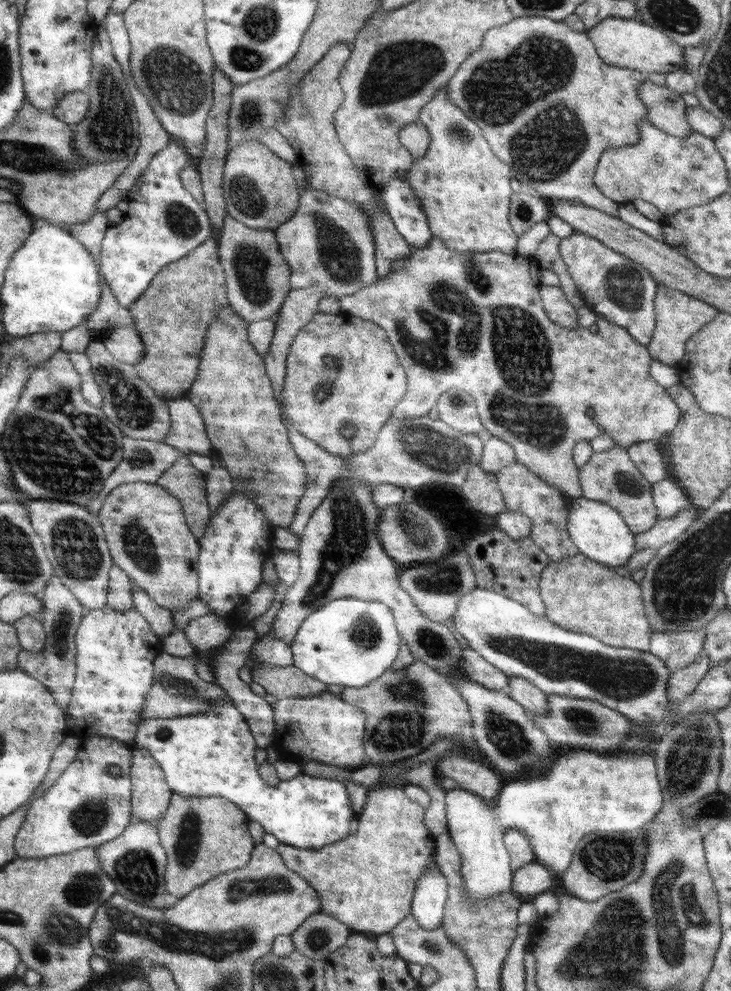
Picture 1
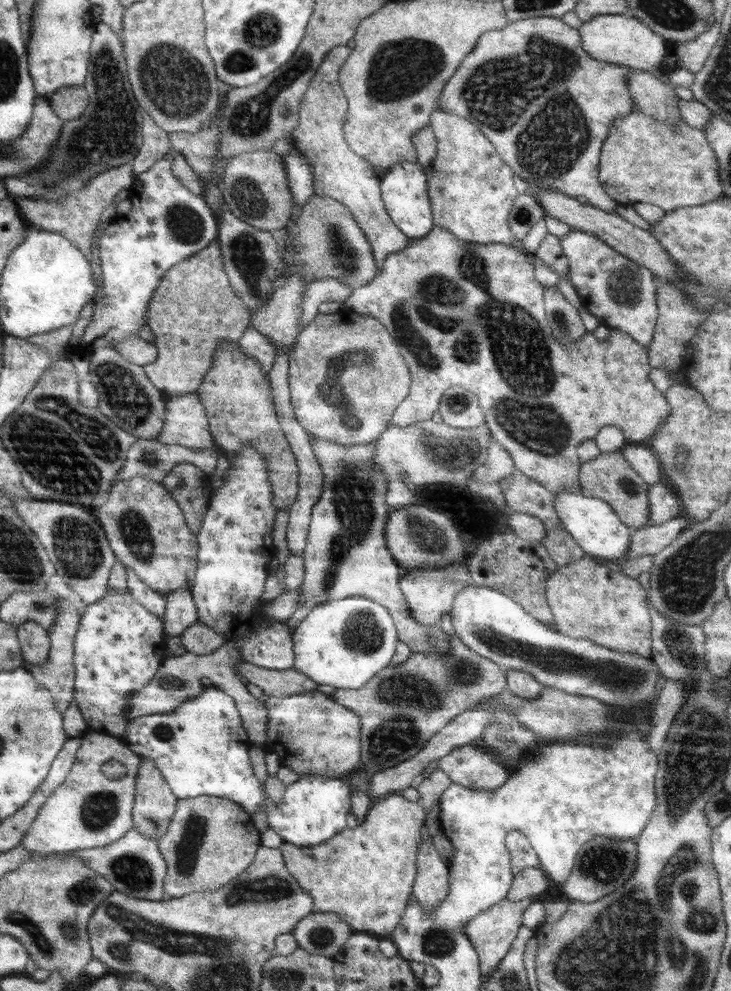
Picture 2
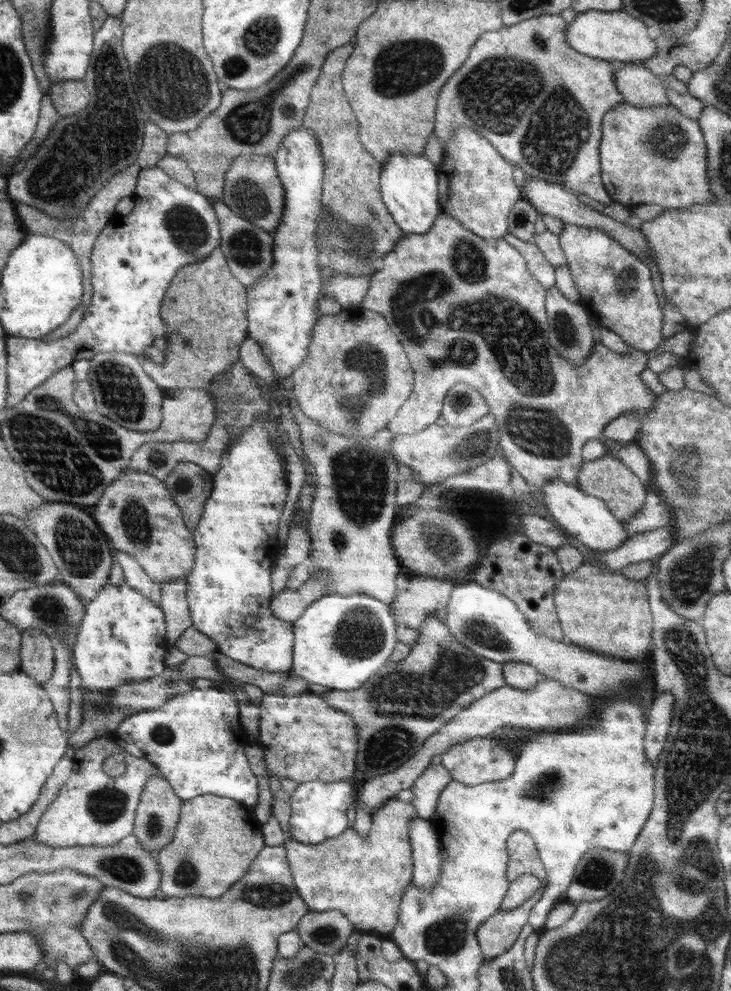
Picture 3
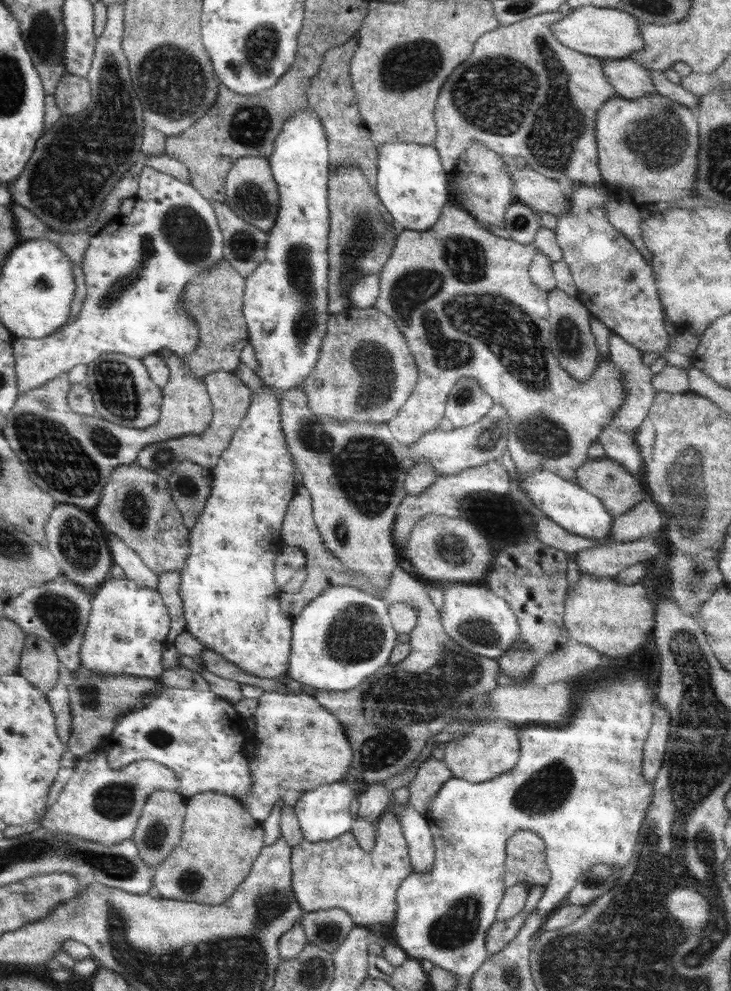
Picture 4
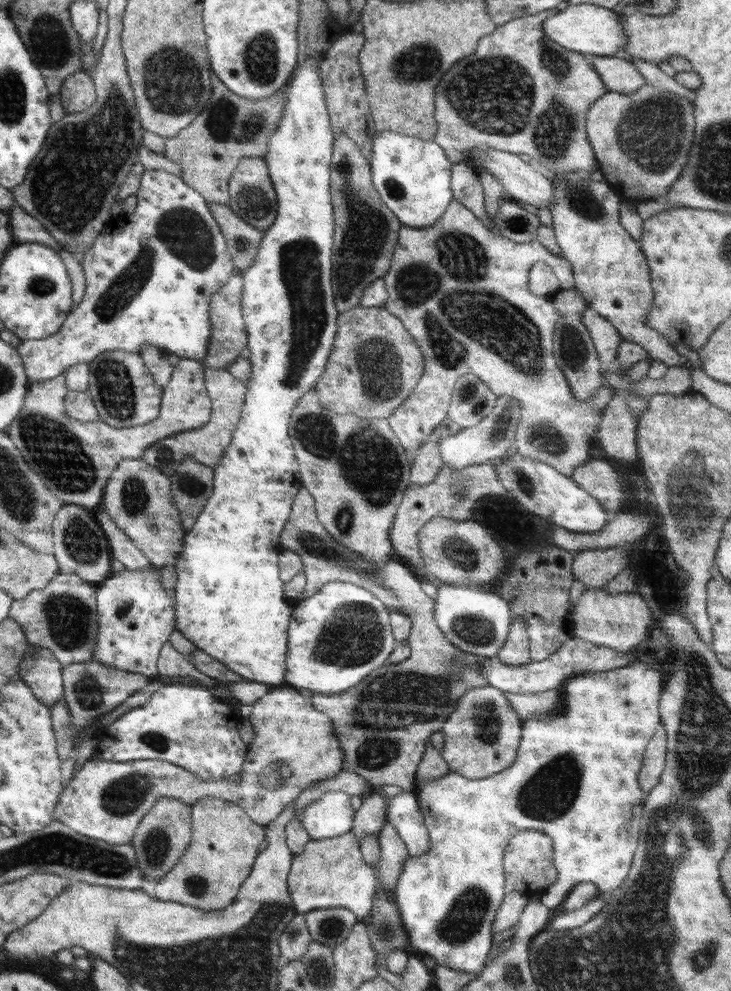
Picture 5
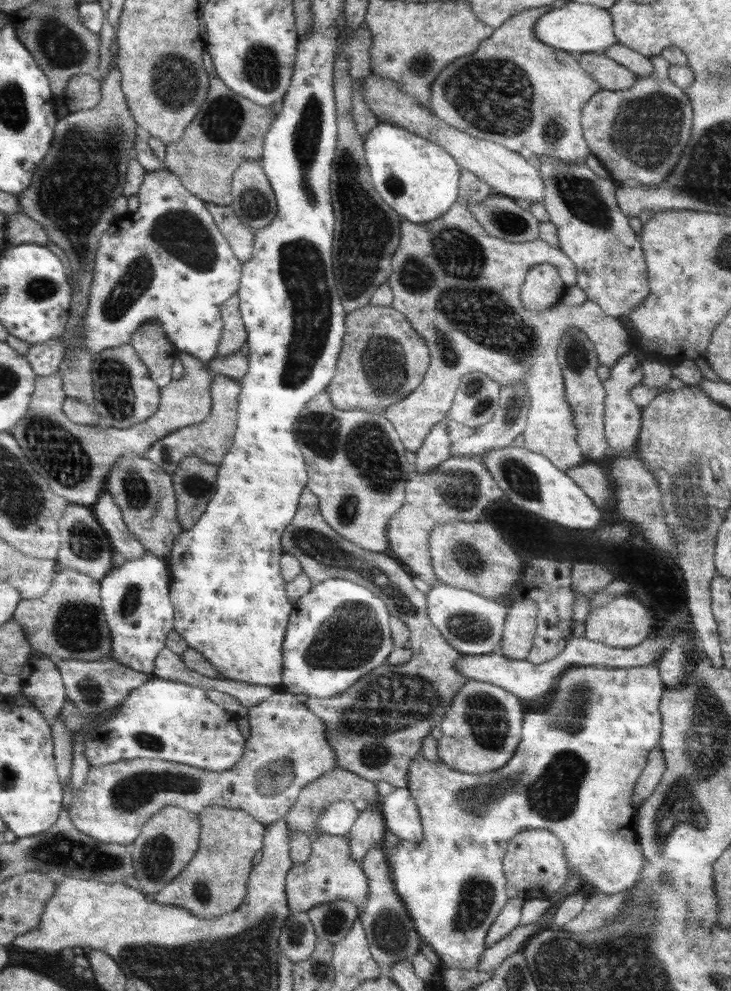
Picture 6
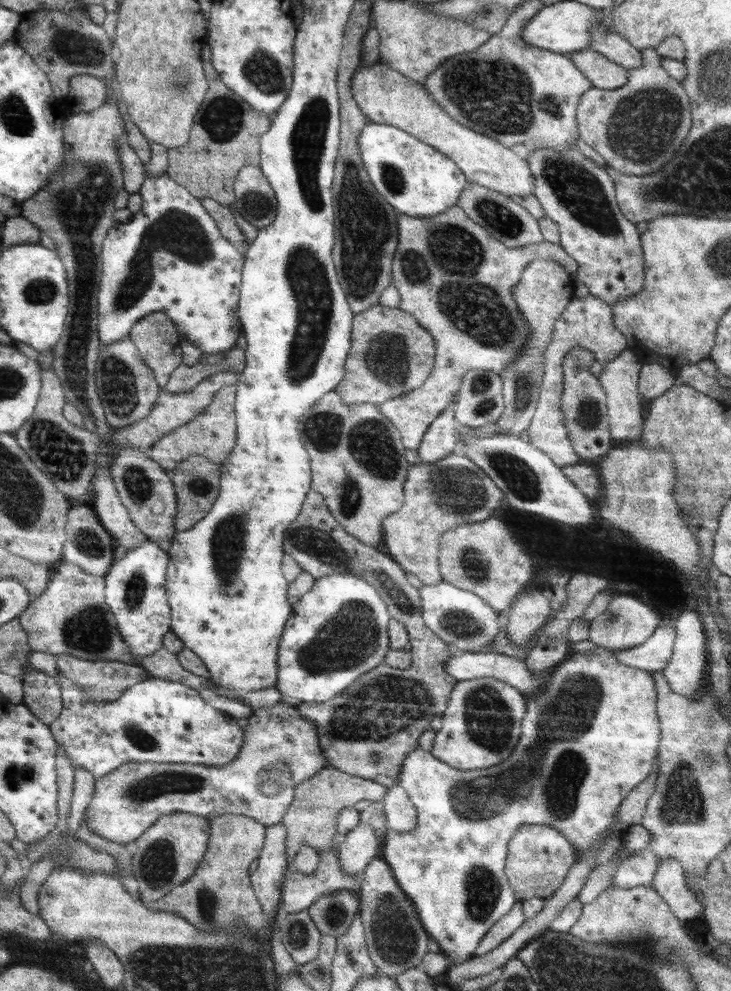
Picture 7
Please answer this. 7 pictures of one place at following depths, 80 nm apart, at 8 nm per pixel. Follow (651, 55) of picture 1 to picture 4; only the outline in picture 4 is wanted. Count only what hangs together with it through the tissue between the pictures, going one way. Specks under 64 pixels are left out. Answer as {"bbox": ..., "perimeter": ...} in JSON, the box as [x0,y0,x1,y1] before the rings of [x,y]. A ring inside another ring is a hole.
{"bbox":[552,6,645,59],"perimeter":[[[580,6],[557,20],[552,26],[554,36],[564,46],[577,50],[591,57],[609,59],[626,59],[643,49],[645,42],[639,33],[639,21],[622,8],[598,8],[597,6]]]}

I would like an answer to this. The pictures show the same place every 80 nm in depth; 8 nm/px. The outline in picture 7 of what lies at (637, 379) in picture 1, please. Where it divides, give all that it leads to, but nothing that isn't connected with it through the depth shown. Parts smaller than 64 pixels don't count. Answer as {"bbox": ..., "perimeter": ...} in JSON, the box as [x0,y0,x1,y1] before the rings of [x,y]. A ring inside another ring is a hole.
{"bbox":[377,204,627,467],"perimeter":[[[457,204],[429,217],[414,218],[398,212],[397,223],[398,250],[392,263],[391,284],[400,293],[399,308],[410,313],[434,337],[436,354],[433,369],[422,386],[404,396],[384,401],[377,408],[399,430],[405,448],[417,450],[430,423],[455,400],[463,376],[469,370],[487,370],[500,374],[527,345],[531,335],[529,326],[518,314],[513,297],[513,286],[518,284],[526,265],[532,260],[558,262],[575,282],[577,263],[560,246],[546,240],[520,248],[506,247],[470,220]],[[589,294],[584,298],[570,301],[554,323],[553,336],[543,354],[543,379],[538,393],[535,415],[526,431],[529,433],[529,443],[547,454],[559,467],[582,462],[571,447],[568,431],[564,424],[561,405],[563,396],[563,360],[569,348],[583,346],[594,353],[594,358],[601,365],[613,360],[627,348],[625,336],[616,328],[612,311],[601,298]]]}

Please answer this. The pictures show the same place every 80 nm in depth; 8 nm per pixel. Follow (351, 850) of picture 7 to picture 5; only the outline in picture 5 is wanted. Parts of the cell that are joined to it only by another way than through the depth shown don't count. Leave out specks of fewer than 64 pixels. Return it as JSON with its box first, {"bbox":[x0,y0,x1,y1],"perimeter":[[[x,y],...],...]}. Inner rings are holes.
{"bbox":[351,788,387,843],"perimeter":[[[376,788],[362,798],[362,805],[355,812],[353,827],[351,828],[359,843],[369,834],[378,836],[386,822],[386,805],[387,797],[380,794]]]}

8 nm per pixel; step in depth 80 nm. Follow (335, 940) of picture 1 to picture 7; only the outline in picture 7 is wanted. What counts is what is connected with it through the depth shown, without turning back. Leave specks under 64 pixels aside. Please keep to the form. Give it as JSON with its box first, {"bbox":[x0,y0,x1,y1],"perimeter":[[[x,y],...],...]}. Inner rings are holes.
{"bbox":[306,890,361,936],"perimeter":[[[337,890],[317,898],[306,910],[322,935],[342,936],[361,906],[352,891]]]}

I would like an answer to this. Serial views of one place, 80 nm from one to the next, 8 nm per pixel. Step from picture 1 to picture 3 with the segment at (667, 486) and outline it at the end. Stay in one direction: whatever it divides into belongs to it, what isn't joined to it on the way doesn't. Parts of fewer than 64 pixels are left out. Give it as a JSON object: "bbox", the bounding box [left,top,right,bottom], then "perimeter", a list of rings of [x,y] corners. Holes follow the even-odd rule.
{"bbox":[622,487,671,536],"perimeter":[[[648,487],[646,500],[637,515],[624,519],[622,523],[629,536],[656,530],[671,524],[671,510],[659,492]]]}

